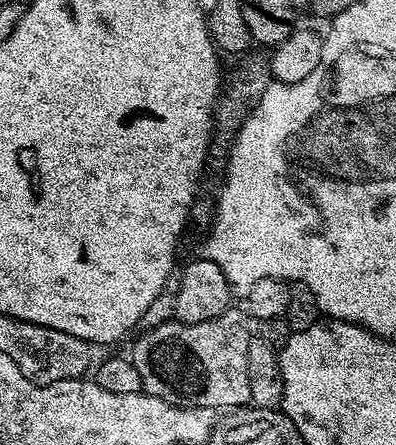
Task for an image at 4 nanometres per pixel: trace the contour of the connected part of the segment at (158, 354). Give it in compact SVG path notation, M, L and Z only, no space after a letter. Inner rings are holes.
M232 306L223 311L217 318L209 318L209 322L197 322L196 324L182 324L181 321L172 319L165 322L156 329L150 329L148 332L139 336L140 340L132 346L129 351L131 364L141 374L143 391L148 396L156 396L173 406L189 407L213 407L218 410L230 410L232 408L242 408L251 404L251 395L249 394L249 342L253 339L253 324L246 311L242 307Z

